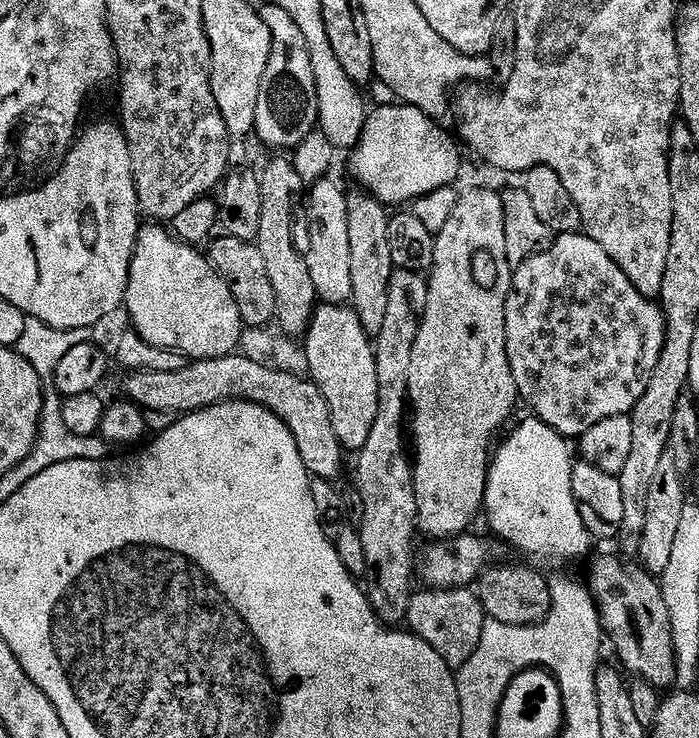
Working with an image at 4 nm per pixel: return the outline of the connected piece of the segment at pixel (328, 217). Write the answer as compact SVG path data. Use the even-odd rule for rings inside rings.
M332 178L311 185L306 196L308 204L308 248L306 259L310 279L314 281L317 297L326 304L347 305L352 298L354 285L350 275L350 218L348 196Z

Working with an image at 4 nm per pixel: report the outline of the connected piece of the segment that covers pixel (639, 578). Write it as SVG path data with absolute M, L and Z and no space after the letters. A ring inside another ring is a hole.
M616 556L598 557L586 579L596 608L600 611L601 629L607 639L608 636L612 639L625 673L633 672L633 677L645 680L656 689L671 689L676 680L678 645L676 635L672 633L672 615L670 606L666 606L661 581L639 566L631 568L623 564L628 562Z

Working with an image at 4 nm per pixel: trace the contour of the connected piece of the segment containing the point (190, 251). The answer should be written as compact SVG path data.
M144 226L140 229L136 238L136 255L132 258L128 275L126 312L127 308L132 319L131 327L143 340L159 348L169 348L193 361L233 355L239 349L236 347L240 344L240 335L246 332L238 302L234 302L234 294L230 294L230 286L226 286L224 279L213 270L207 255L199 247L185 244L164 226Z

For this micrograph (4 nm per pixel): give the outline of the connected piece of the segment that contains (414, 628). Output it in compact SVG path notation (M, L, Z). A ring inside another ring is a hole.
M449 588L447 590L417 591L410 602L407 627L413 636L422 638L445 660L448 667L458 670L478 650L478 642L482 642L484 629L484 607L480 605L480 597L468 588Z

